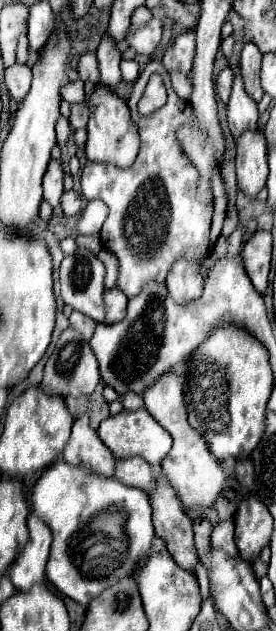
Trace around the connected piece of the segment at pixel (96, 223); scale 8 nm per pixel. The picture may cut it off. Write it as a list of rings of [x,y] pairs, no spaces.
[[[89,201],[87,207],[83,209],[83,213],[79,215],[77,221],[77,231],[81,235],[91,235],[91,237],[99,237],[101,225],[107,217],[107,207],[101,201]]]

